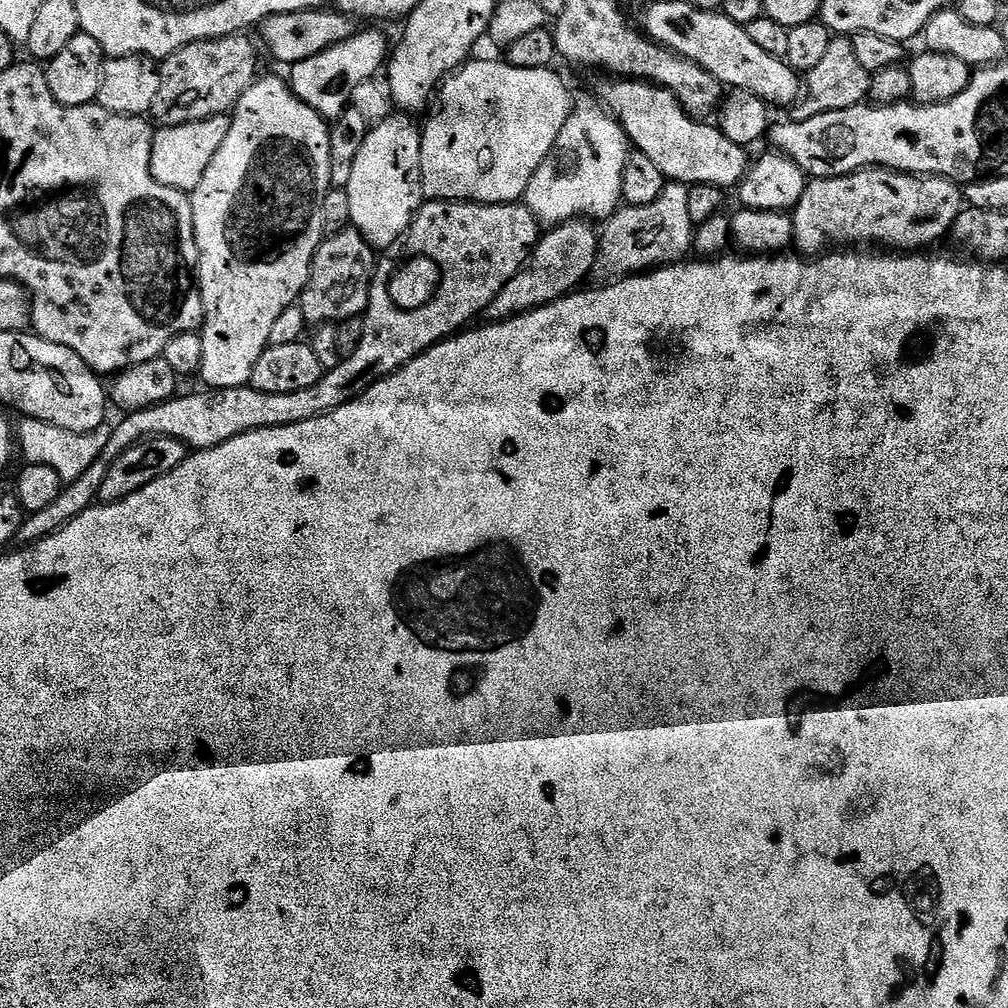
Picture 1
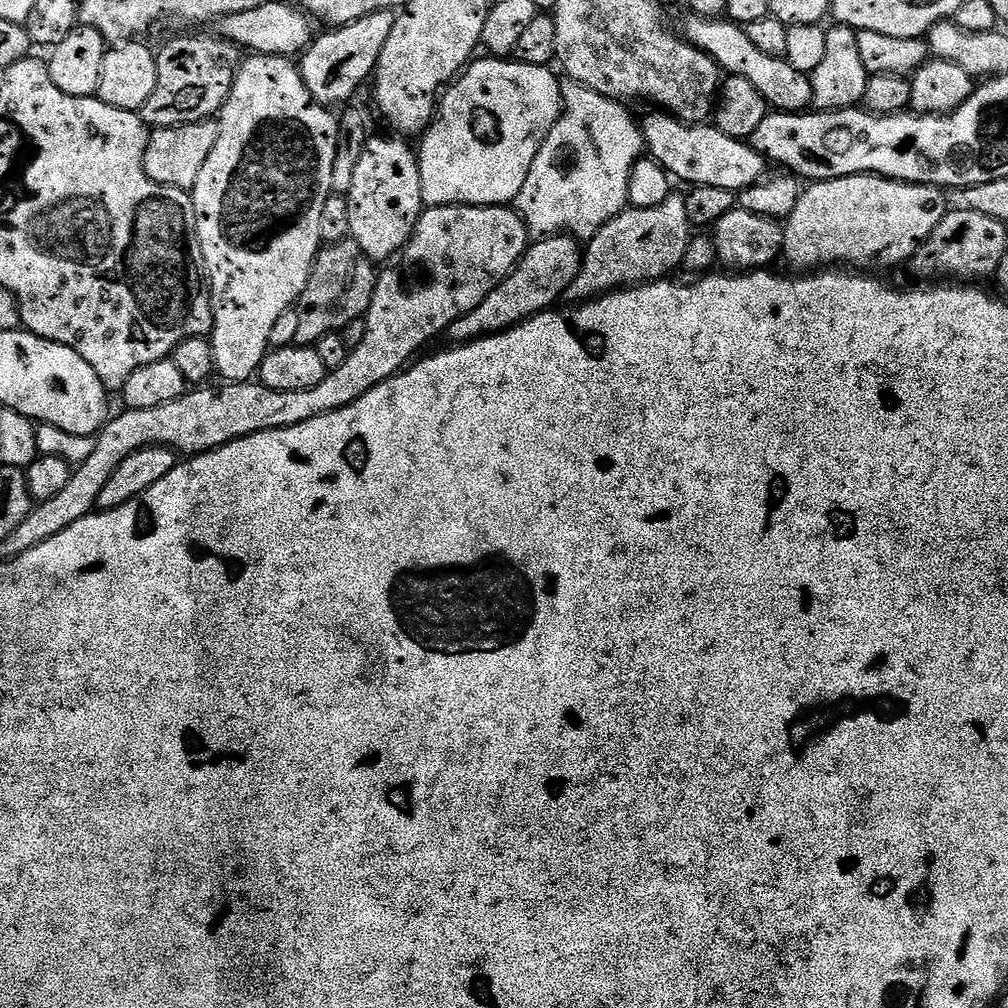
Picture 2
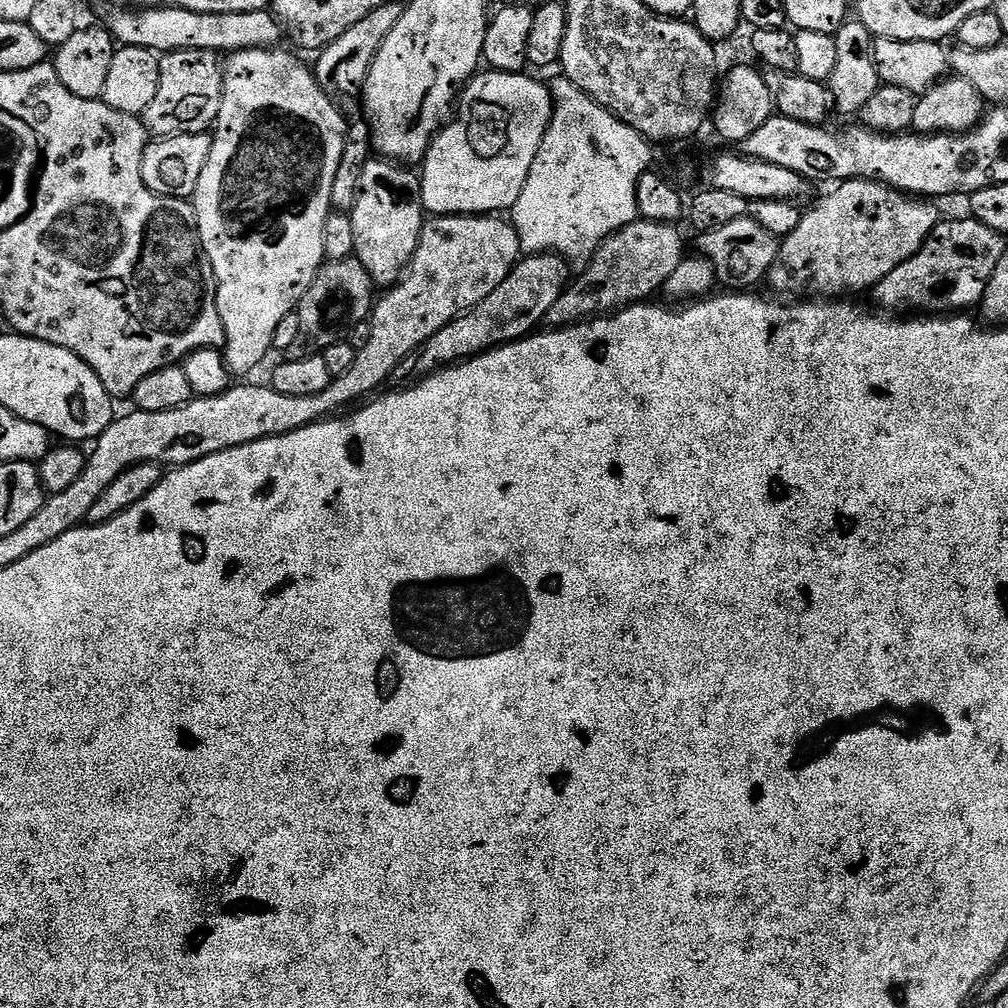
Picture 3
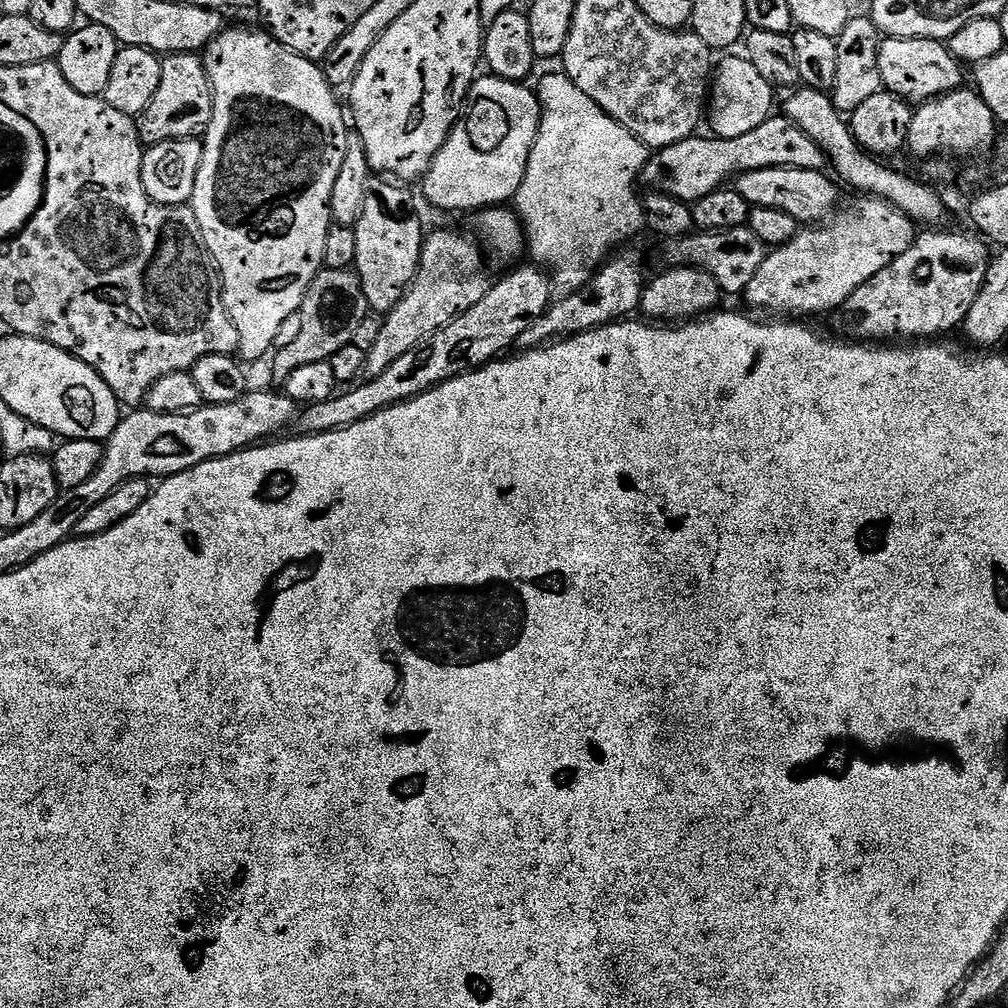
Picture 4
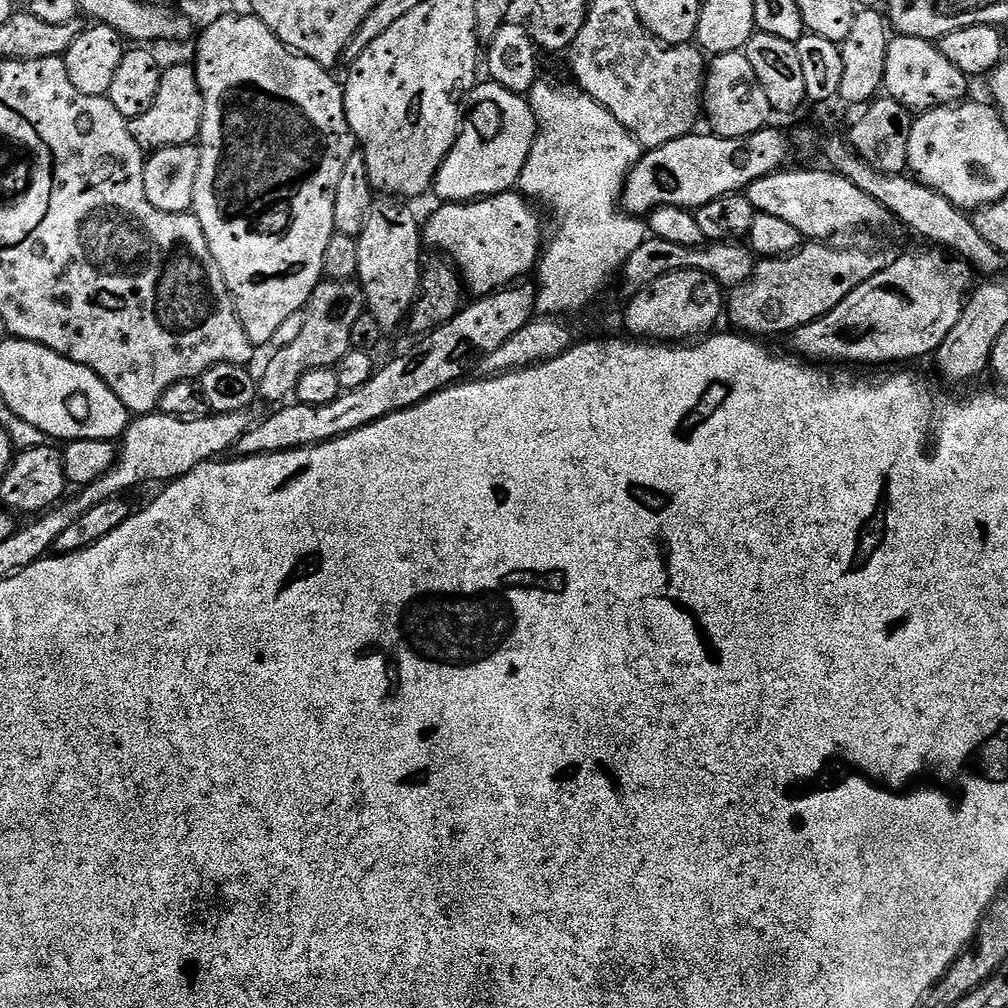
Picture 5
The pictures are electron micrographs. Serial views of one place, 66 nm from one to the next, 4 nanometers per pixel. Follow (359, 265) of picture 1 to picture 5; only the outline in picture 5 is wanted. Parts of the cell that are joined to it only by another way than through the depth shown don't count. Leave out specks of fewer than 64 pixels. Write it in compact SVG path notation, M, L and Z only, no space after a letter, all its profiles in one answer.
M321 279L303 311L304 321L298 338L294 338L290 346L275 349L271 353L273 356L264 364L264 373L259 373L259 399L269 400L272 406L279 405L295 393L302 374L310 374L310 370L335 368L336 363L352 348L350 330L354 330L354 322L358 322L364 311L364 291L356 280Z

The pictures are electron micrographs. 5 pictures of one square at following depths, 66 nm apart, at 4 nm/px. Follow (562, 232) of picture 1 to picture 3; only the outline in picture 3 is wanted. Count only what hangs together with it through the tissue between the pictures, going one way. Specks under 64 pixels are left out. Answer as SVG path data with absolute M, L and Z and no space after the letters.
M542 252L539 256L525 255L516 261L502 283L478 306L463 312L454 322L442 326L434 338L426 338L409 356L402 358L392 372L391 383L396 386L418 384L433 372L455 366L491 348L513 344L524 336L535 333L544 324L546 314L570 283L570 265L558 255Z

